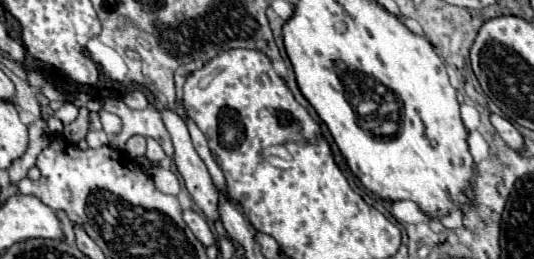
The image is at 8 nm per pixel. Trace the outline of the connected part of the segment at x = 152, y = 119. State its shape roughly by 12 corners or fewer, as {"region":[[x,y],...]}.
{"region":[[123,100],[101,102],[123,120],[111,146],[123,150],[129,136],[139,134],[161,144],[173,158],[169,132],[155,108],[131,110]]}

